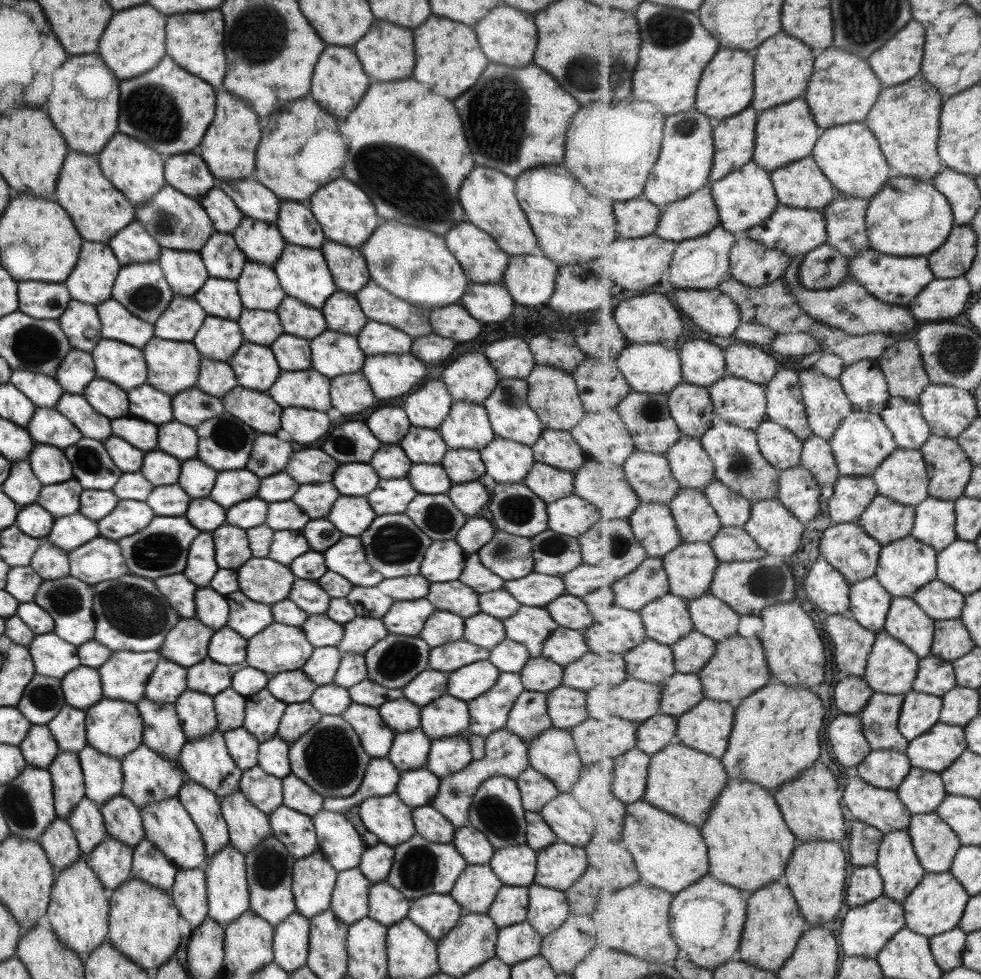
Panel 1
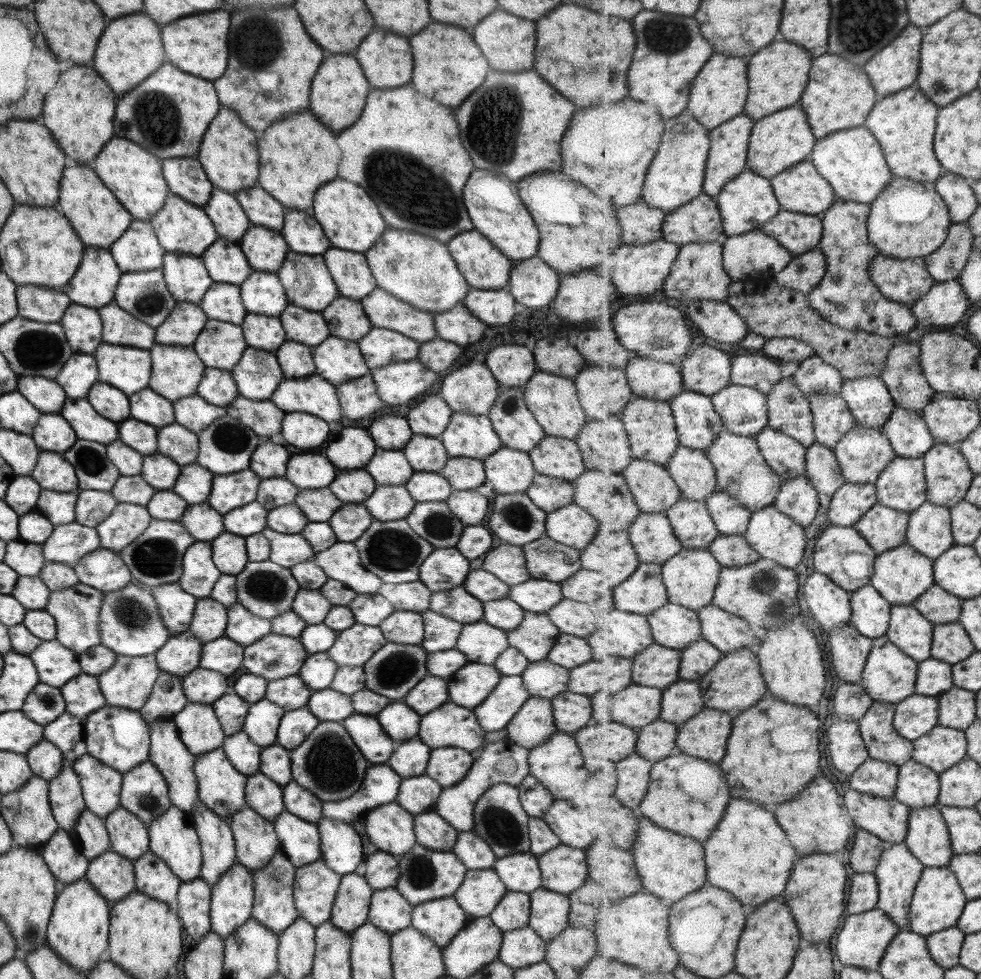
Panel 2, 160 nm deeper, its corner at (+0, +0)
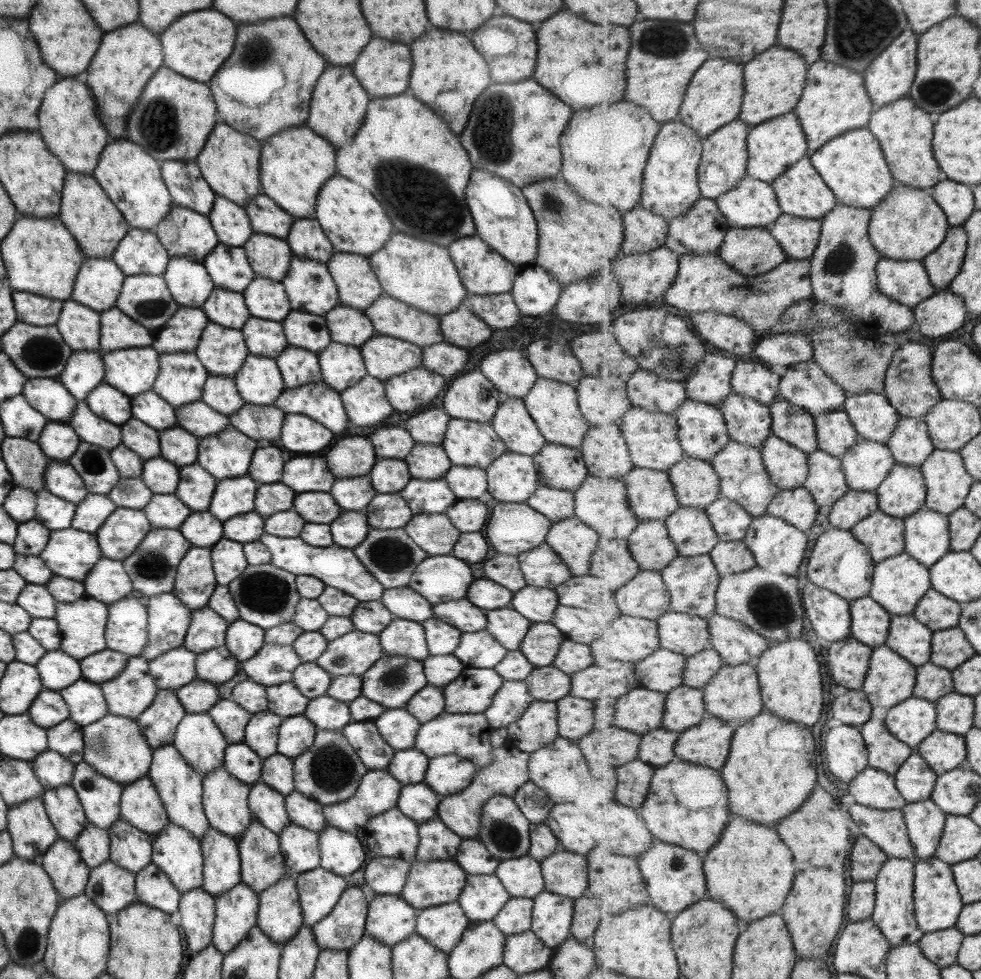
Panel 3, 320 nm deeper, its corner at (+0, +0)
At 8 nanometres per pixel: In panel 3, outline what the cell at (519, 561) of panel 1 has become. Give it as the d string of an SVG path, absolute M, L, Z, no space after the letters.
M499 554L483 563L484 578L503 586L509 592L517 592L526 586L515 556Z

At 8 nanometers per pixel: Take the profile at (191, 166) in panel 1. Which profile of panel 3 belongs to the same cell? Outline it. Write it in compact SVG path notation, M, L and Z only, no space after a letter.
M164 160L159 165L172 205L208 215L216 195L203 180L194 161Z

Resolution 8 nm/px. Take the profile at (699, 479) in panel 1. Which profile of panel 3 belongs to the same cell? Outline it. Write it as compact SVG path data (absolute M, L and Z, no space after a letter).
M685 453L682 462L668 473L681 506L706 509L722 494L720 476L706 460Z

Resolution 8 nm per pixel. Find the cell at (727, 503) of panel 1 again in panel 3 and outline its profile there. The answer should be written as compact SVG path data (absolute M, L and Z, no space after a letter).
M723 496L704 511L710 516L718 532L719 541L744 541L751 523L754 522L754 516L743 505Z

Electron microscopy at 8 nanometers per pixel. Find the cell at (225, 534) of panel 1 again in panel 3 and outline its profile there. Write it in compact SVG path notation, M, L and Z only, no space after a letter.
M222 536L209 550L216 585L228 587L247 566L242 545Z

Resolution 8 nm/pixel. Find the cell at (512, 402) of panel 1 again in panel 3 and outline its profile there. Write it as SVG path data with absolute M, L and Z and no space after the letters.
M505 399L497 407L490 425L508 452L532 457L545 446L545 439L525 410L522 399Z

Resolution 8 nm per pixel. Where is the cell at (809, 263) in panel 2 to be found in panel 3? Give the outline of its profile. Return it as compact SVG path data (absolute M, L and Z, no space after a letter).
M717 253L681 256L678 278L666 292L662 305L671 305L692 314L715 311L734 314L747 321L759 337L779 324L784 312L796 302L814 296L811 278L811 258L787 260L772 271L750 278L727 264Z

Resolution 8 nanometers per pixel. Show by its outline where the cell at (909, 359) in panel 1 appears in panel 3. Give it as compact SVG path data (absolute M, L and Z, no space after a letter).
M905 341L895 353L894 360L886 374L885 395L902 416L922 419L931 408L944 399L932 375L933 362L934 356L931 348L925 344Z

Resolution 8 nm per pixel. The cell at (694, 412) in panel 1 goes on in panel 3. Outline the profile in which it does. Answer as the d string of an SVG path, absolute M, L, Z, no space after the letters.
M688 398L675 415L678 417L679 440L682 442L684 452L693 458L706 460L713 465L714 458L731 439L721 408Z

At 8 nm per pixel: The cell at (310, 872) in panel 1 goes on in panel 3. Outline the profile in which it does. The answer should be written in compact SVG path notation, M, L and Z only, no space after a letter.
M320 866L295 875L302 924L318 923L335 906L347 888L343 877L323 870Z

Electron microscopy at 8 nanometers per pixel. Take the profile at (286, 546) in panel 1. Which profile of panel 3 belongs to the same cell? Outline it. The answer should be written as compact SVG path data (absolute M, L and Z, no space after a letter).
M263 533L259 541L270 553L270 562L274 568L286 571L291 575L311 576L323 583L324 587L335 588L335 591L358 600L358 602L379 601L384 588L371 577L352 550L343 549L335 544L327 548L315 548L303 543L299 537L283 538Z

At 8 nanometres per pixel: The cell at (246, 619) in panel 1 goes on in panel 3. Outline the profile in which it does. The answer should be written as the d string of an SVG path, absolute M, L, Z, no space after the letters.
M237 620L227 625L224 636L224 647L230 652L241 668L242 662L255 656L255 653L263 646L264 630L253 626L243 620Z

